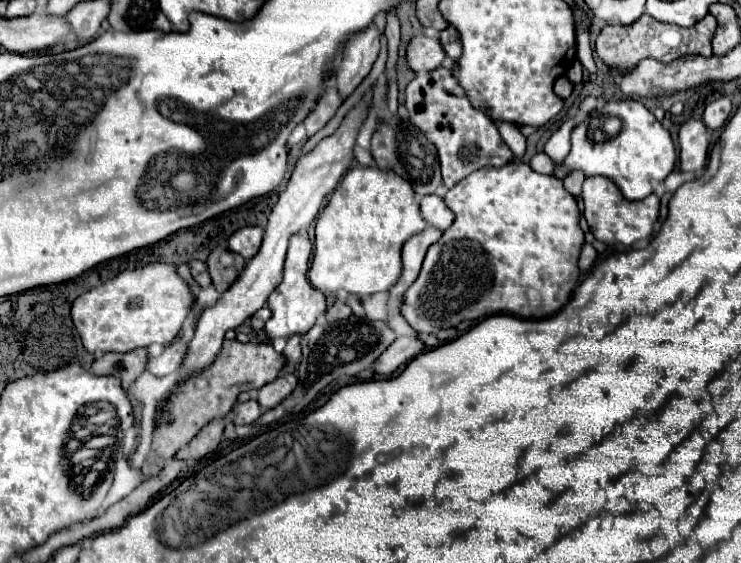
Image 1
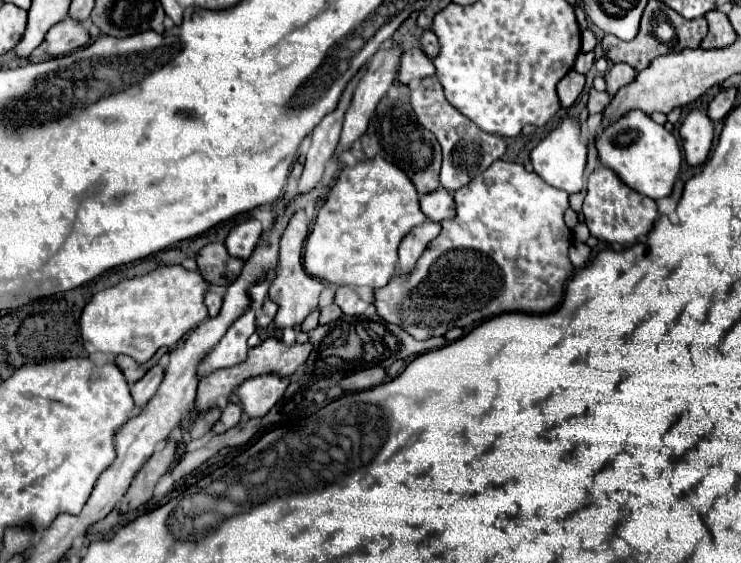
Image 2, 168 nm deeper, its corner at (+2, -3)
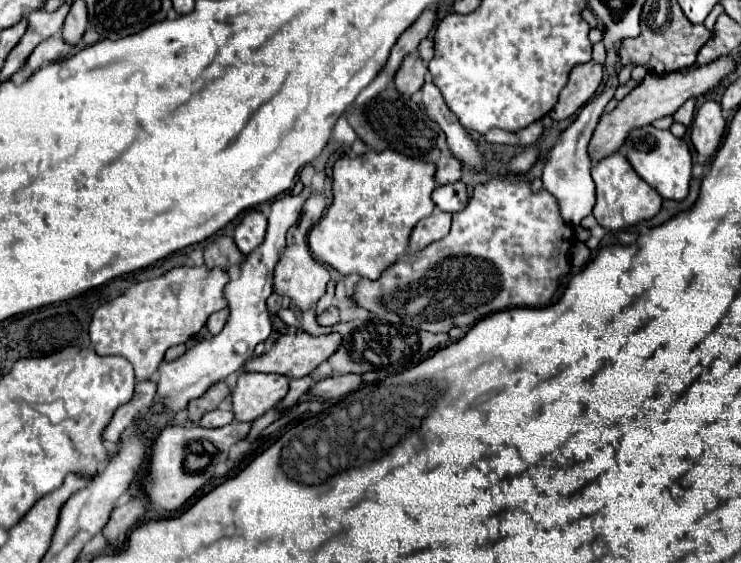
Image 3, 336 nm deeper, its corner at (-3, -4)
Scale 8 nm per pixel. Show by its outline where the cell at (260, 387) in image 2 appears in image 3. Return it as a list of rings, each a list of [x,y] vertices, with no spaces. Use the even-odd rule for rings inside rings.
[[[240,372],[232,392],[232,410],[236,420],[252,422],[264,416],[288,394],[288,378],[282,374]]]

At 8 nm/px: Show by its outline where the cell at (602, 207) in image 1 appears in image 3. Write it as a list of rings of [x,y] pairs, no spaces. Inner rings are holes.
[[[616,152],[616,154],[600,160],[596,166],[592,166],[592,180],[596,182],[596,206],[594,206],[592,214],[594,214],[596,222],[610,232],[638,226],[640,222],[654,218],[662,208],[660,194],[654,188],[650,188],[648,184],[644,184],[642,178],[638,178],[638,174],[632,170],[626,156],[620,152]]]

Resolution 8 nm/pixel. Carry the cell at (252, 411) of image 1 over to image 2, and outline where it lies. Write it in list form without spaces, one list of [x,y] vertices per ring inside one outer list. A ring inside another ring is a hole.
[[[227,403],[225,409],[223,409],[223,413],[221,413],[221,417],[219,417],[219,421],[213,425],[211,431],[213,431],[213,433],[225,433],[227,429],[235,427],[235,425],[241,421],[241,415],[243,415],[243,411],[241,411],[239,405]]]

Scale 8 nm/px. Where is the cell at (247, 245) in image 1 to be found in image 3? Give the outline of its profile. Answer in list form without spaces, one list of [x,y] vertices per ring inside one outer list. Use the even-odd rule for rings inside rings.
[[[248,212],[242,222],[236,226],[234,242],[242,254],[250,254],[258,248],[266,234],[266,216],[260,212]]]

